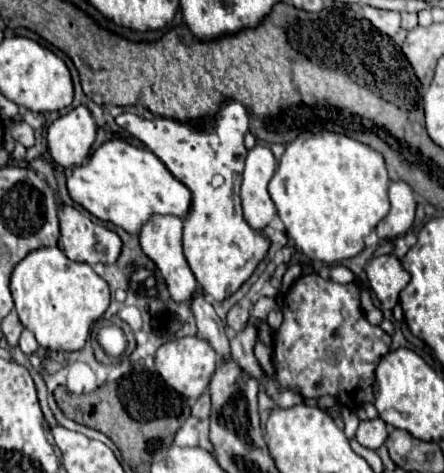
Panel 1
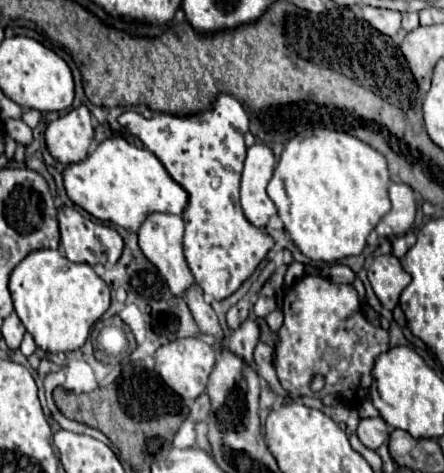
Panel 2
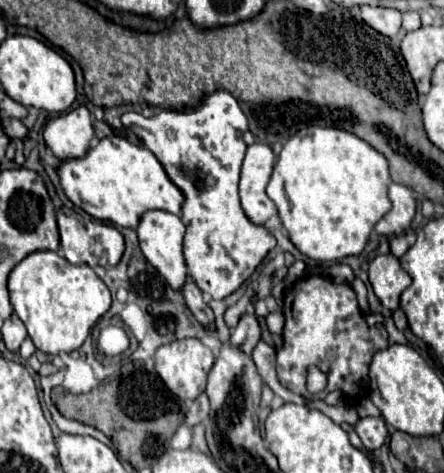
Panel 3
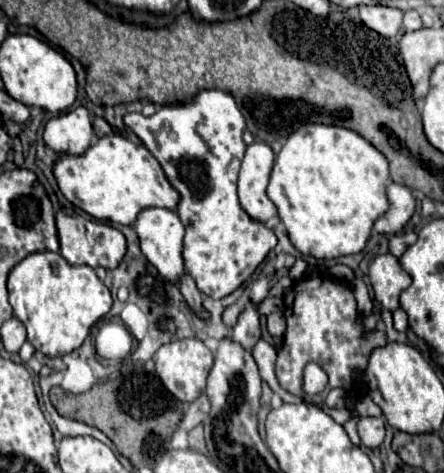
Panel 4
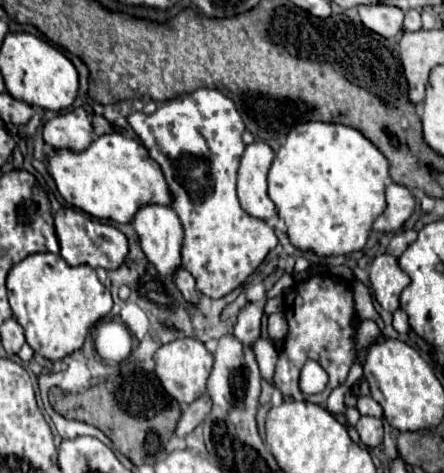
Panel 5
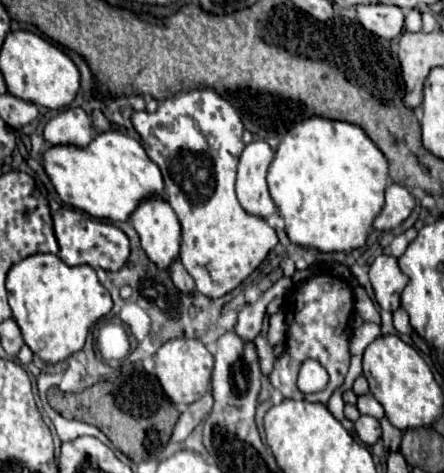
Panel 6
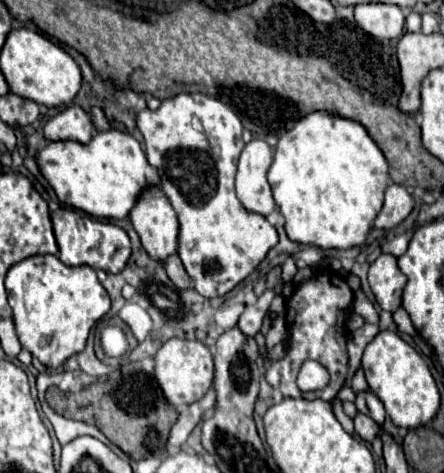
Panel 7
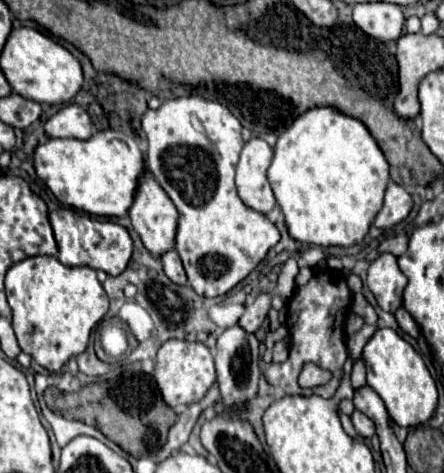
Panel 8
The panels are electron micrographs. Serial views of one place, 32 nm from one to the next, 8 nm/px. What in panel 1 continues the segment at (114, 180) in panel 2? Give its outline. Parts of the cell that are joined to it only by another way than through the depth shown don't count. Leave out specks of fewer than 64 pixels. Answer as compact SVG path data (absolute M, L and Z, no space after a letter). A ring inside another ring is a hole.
M122 138L106 140L86 162L68 168L66 188L70 198L92 216L112 222L128 234L138 234L152 214L174 214L184 218L192 198L188 188L180 184L148 148L136 148Z

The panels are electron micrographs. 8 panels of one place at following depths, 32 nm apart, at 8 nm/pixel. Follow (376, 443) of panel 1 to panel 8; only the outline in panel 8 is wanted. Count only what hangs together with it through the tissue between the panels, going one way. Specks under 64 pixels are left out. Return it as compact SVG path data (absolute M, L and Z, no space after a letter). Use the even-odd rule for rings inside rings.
M354 410L350 418L352 418L352 424L354 424L354 428L356 428L356 432L358 432L360 436L370 438L370 436L374 434L374 424L372 424L372 420L370 420L368 416L364 416L360 410Z

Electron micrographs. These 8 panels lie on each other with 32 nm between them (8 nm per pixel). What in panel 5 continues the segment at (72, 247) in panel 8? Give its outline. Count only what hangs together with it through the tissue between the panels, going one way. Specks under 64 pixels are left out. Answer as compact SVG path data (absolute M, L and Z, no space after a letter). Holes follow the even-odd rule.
M70 206L60 208L54 214L54 226L56 226L58 242L60 242L60 256L70 266L88 264L92 268L118 270L128 256L128 240L118 228L114 228L112 224L104 224L96 218L90 218L88 214L80 212L76 208L70 208Z

